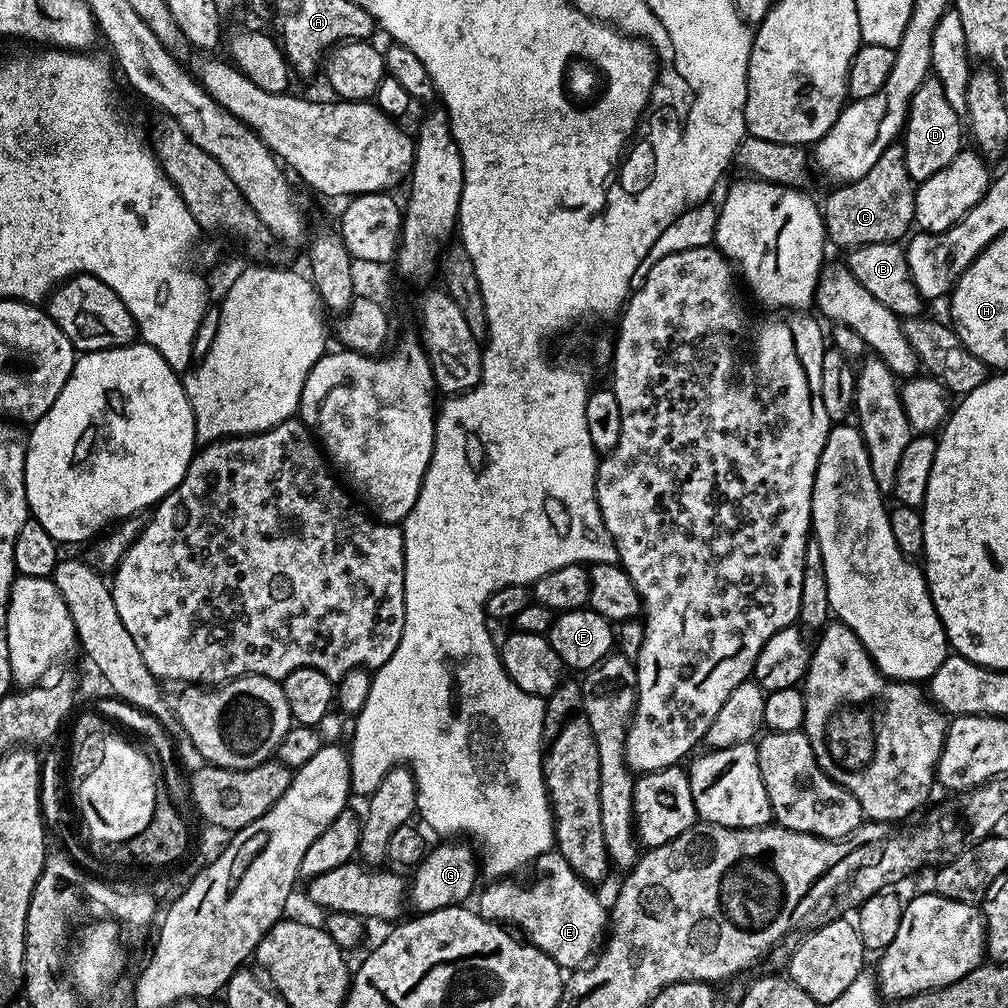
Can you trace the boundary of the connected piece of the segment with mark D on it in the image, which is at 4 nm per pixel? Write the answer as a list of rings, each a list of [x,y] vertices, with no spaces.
[[[929,74],[910,102],[902,133],[906,170],[913,182],[930,178],[930,174],[938,174],[942,166],[950,166],[952,159],[962,151],[960,128],[962,132],[961,113],[956,112],[950,102],[946,102],[940,79],[934,74]]]

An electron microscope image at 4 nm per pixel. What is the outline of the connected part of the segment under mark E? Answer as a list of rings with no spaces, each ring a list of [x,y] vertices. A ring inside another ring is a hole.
[[[555,850],[544,852],[538,859],[532,861],[530,871],[532,871],[532,877],[529,880],[496,878],[488,882],[485,888],[483,885],[478,892],[480,916],[487,920],[495,920],[498,924],[511,926],[513,929],[521,928],[525,932],[521,933],[526,937],[528,943],[545,952],[550,958],[554,958],[554,962],[562,970],[576,970],[587,965],[593,959],[597,949],[601,947],[602,937],[605,935],[606,925],[610,920],[606,904],[603,904],[592,893],[595,891],[584,883],[584,879],[578,874],[574,874],[574,870],[566,862],[566,858],[562,858],[560,852]]]

